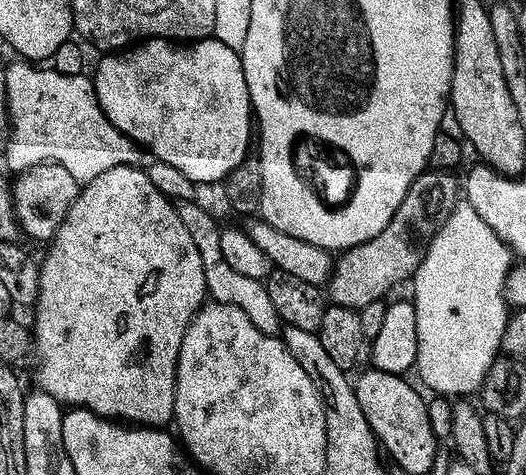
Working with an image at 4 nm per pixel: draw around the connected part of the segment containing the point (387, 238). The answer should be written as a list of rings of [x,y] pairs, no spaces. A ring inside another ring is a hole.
[[[425,170],[409,186],[405,198],[401,198],[401,206],[397,206],[393,218],[385,230],[381,230],[381,234],[338,253],[331,270],[331,279],[325,285],[330,303],[364,310],[370,304],[377,303],[402,280],[410,281],[414,277],[431,239],[460,199],[461,184],[455,181],[454,175],[456,173],[451,170]]]

